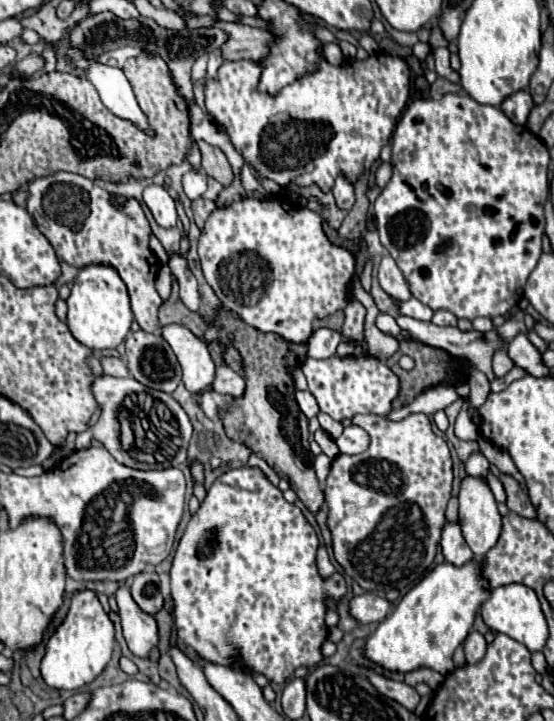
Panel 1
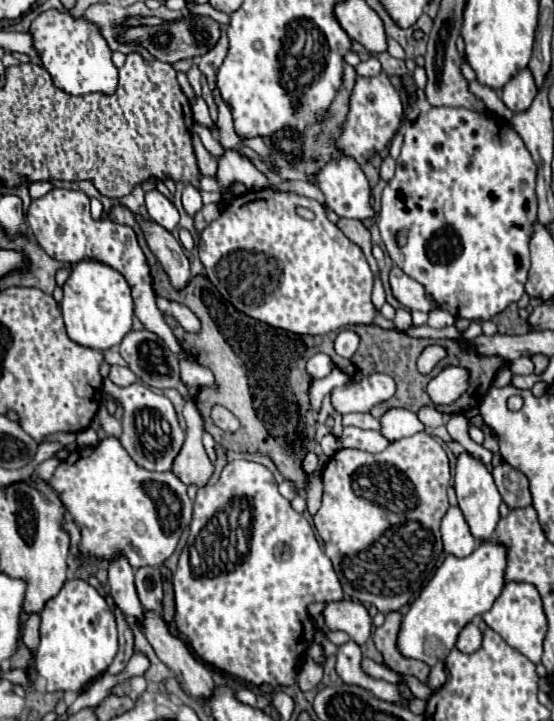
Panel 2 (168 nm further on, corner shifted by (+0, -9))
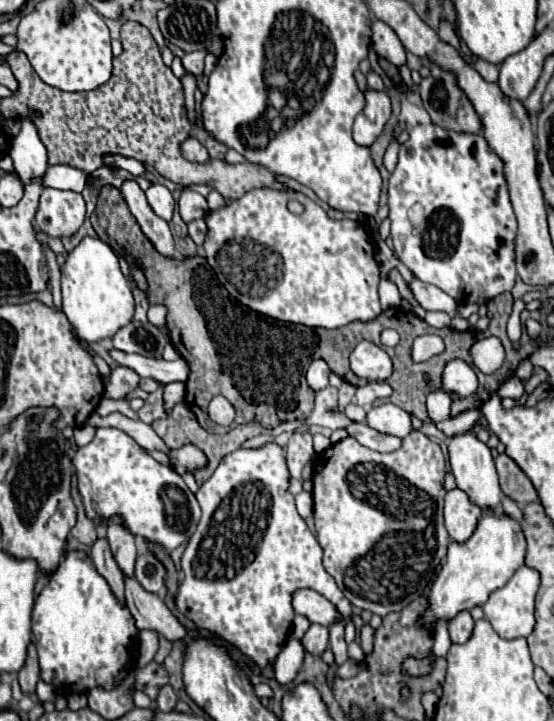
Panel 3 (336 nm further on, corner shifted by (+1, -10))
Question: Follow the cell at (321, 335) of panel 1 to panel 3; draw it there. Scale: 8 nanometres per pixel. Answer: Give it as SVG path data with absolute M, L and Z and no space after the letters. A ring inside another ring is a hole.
M315 359L315 361L309 365L309 369L307 369L307 383L309 383L309 387L315 389L315 391L327 387L329 373L331 373L329 365L327 365L323 359Z

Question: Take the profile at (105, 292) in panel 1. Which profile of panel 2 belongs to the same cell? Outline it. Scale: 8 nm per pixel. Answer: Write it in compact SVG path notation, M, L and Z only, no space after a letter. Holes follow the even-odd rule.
M80 260L72 266L70 278L64 284L64 298L60 302L68 336L86 348L106 350L118 346L132 330L132 296L124 276L98 260Z

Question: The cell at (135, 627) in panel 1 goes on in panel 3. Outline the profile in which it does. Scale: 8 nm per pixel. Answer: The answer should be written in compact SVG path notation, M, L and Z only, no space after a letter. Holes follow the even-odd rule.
M111 519L107 525L107 541L113 551L113 557L117 559L117 565L121 567L123 575L133 575L133 565L137 559L135 553L135 537L119 525L119 519Z

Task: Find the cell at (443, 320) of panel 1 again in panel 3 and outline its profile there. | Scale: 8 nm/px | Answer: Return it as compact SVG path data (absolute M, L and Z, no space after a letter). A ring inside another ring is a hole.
M429 311L427 315L425 315L425 321L431 325L431 327L447 327L449 323L451 323L451 317L449 315L445 315L445 313L441 313L441 311Z

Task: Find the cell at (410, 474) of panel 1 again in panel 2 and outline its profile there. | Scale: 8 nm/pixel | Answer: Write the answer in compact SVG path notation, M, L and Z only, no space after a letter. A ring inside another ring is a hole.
M426 432L396 440L380 454L342 448L322 468L322 482L324 496L320 510L314 514L314 526L324 540L324 554L330 558L344 594L374 604L382 614L410 604L432 578L442 552L440 520L450 506L446 498L450 464L444 448Z

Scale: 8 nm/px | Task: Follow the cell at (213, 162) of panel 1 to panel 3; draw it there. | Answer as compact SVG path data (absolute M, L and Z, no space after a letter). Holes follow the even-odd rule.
M189 137L189 139L183 141L181 151L183 151L183 157L187 161L195 161L195 163L207 163L209 161L207 149L197 139L193 139L193 137Z

